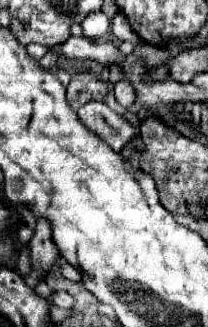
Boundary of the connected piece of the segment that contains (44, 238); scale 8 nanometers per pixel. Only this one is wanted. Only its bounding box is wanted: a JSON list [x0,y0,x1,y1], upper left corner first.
[25,219,59,287]

